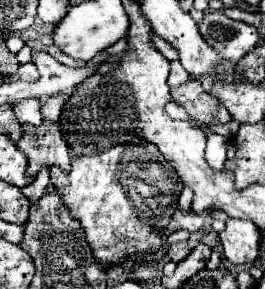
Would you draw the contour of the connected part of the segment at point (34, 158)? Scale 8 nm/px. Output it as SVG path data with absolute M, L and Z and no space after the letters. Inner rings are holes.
M59 93L57 97L51 97L43 107L43 123L41 127L33 127L35 135L23 135L19 141L19 149L27 155L29 167L27 175L37 177L37 173L43 167L59 167L63 173L71 171L71 159L69 159L69 147L65 139L61 139L61 129L57 127L57 119L61 115L61 107L69 93Z

